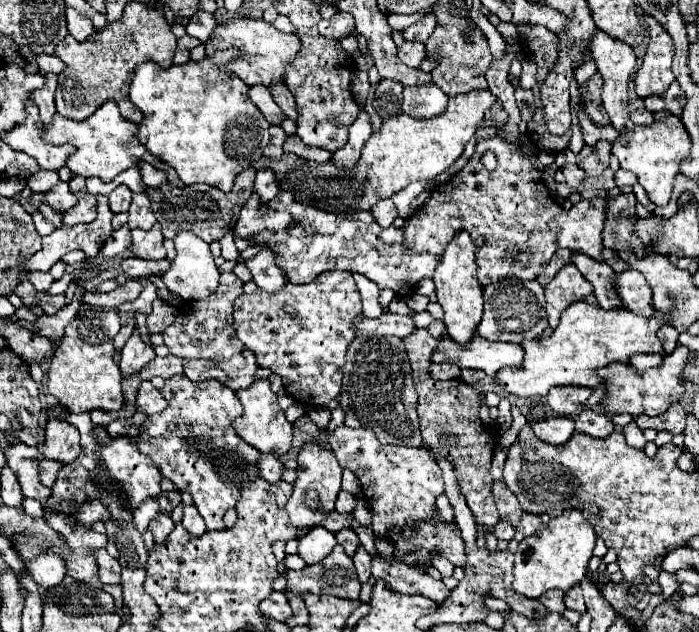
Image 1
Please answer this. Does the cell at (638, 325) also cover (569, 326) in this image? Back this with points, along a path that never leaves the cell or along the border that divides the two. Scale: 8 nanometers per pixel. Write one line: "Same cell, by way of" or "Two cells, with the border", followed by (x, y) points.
Same cell, by way of (603, 328)

